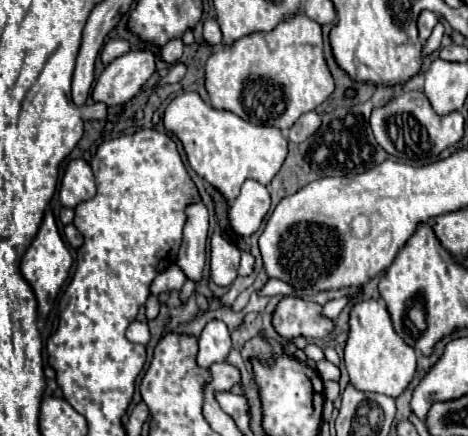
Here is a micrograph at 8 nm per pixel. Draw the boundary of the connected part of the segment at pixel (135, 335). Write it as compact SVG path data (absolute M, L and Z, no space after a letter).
M133 320L127 328L127 338L131 342L139 342L139 344L147 344L149 342L149 328L147 328L147 322L139 322L139 320Z

